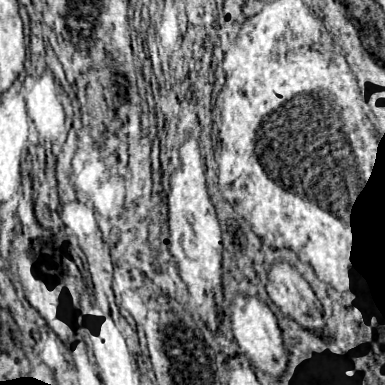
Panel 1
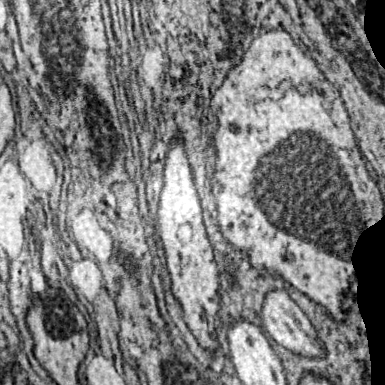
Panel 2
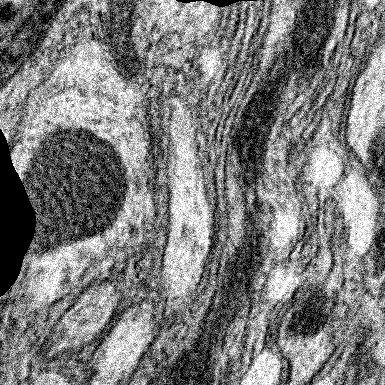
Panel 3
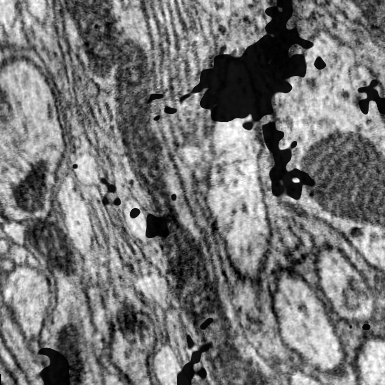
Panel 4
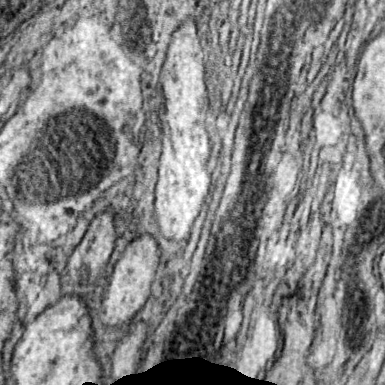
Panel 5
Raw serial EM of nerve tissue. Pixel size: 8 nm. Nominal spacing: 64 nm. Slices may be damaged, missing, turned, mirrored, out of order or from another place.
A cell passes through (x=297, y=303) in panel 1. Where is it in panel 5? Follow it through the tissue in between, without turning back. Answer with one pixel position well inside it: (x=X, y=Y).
(x=100, y=237)

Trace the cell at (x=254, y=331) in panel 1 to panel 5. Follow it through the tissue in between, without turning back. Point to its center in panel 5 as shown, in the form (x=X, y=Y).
(x=129, y=285)

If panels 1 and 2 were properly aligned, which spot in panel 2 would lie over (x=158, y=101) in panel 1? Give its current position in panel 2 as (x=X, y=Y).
(x=141, y=145)

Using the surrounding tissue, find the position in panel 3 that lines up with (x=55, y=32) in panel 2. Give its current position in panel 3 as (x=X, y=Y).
(x=313, y=19)

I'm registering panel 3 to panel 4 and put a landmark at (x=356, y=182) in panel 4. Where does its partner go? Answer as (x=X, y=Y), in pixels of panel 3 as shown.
(x=71, y=186)

